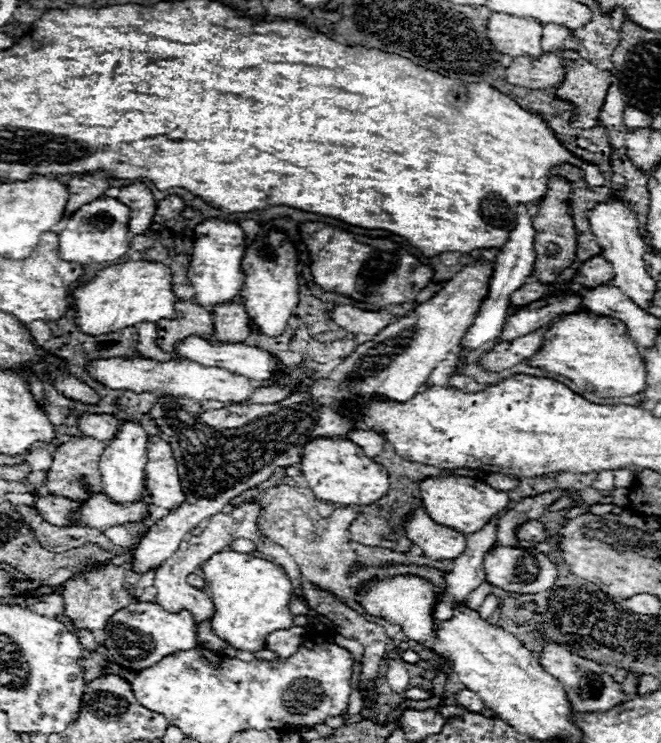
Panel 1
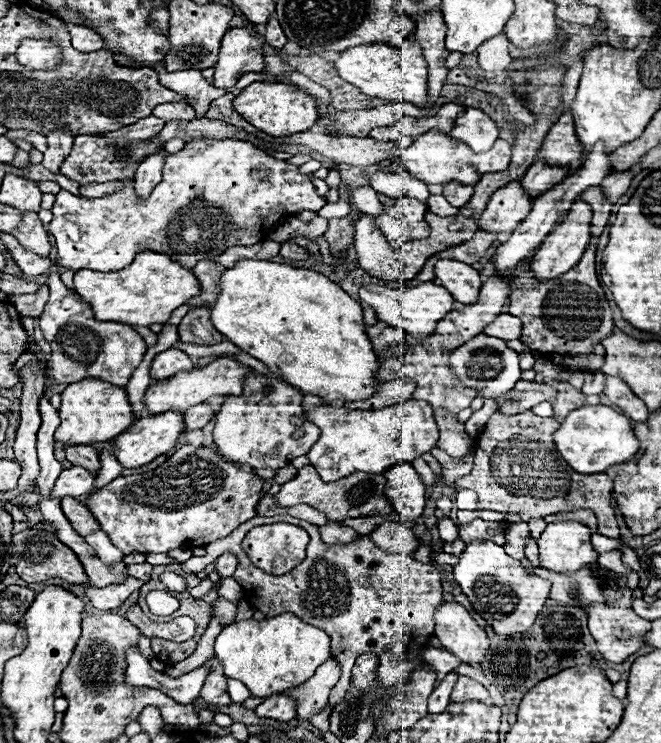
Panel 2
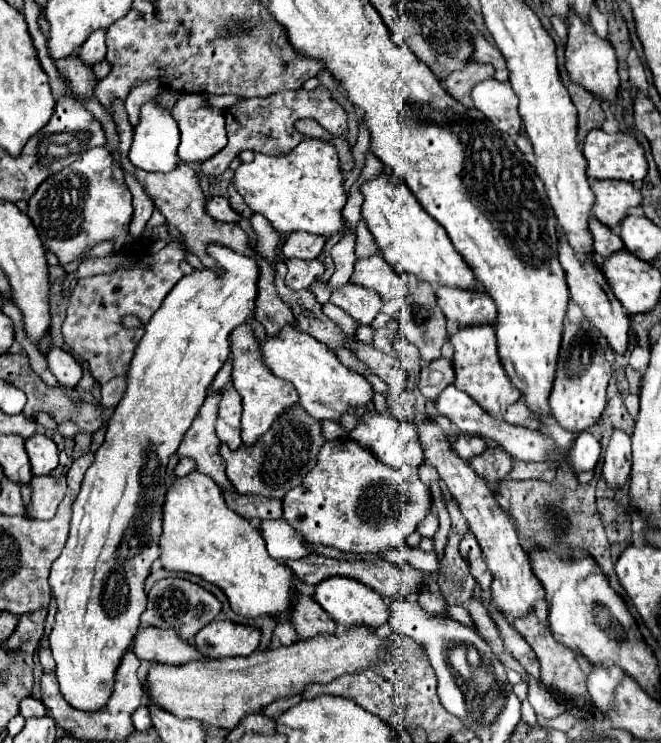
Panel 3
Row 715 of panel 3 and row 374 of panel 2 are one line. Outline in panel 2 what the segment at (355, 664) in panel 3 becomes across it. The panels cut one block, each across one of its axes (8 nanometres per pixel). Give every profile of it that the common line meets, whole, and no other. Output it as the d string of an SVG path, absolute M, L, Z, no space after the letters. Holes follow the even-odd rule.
M216 358L206 366L194 366L192 370L182 370L170 376L168 380L160 380L150 384L144 392L144 404L150 414L164 414L168 410L186 412L190 406L202 404L212 396L240 396L244 378L252 372L252 368L232 360L232 358Z

